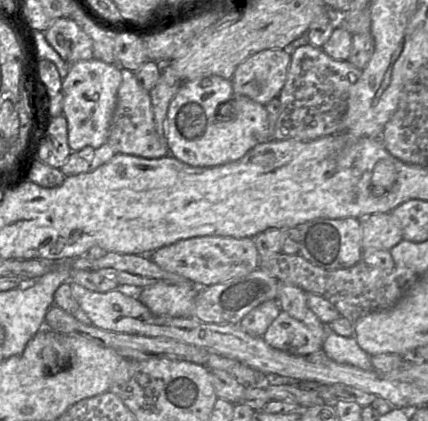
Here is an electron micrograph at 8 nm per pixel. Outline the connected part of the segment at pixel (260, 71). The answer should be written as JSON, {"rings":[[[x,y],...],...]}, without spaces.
{"rings":[[[267,49],[250,56],[235,69],[233,90],[266,106],[285,85],[290,61],[291,55],[284,49]]]}

